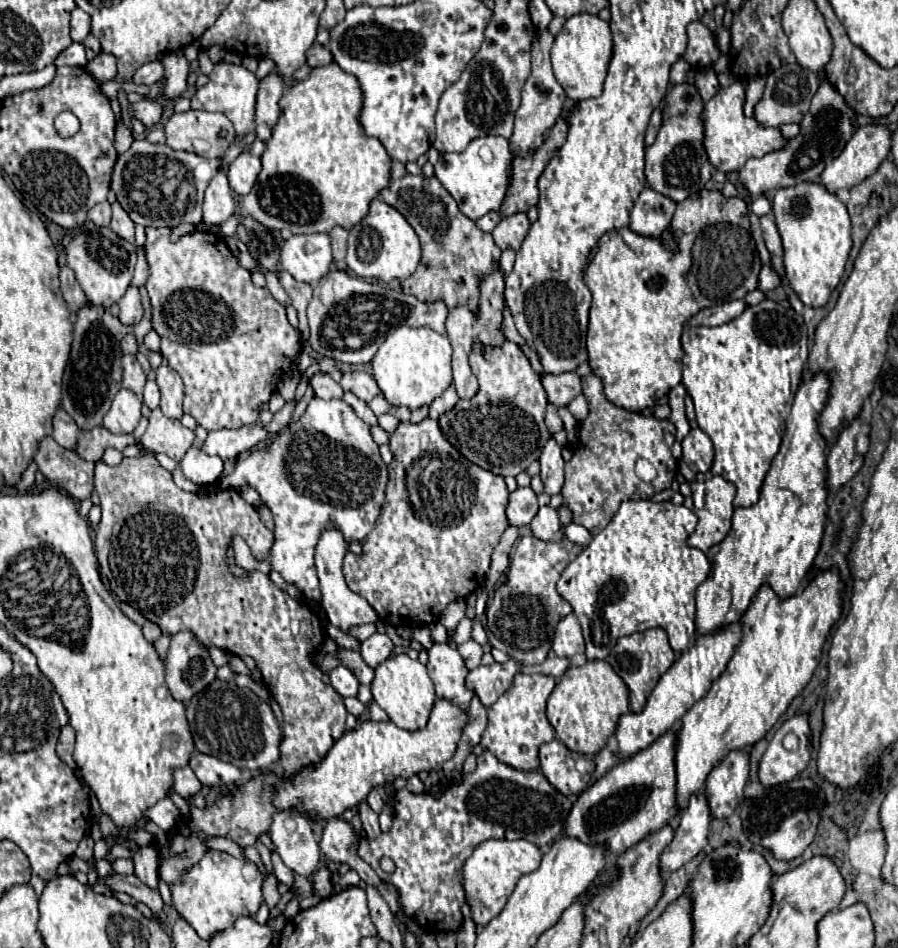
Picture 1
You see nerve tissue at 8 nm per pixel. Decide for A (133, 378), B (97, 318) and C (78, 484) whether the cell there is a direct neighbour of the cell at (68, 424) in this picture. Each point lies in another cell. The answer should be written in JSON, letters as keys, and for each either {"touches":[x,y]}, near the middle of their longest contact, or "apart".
{"A":"apart","B":{"touches":[72,418]},"C":{"touches":[62,446]}}

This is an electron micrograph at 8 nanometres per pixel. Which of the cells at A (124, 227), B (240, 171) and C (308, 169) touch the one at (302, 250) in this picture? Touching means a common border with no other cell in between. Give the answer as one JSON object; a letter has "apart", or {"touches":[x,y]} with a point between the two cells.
{"A":"apart","B":"apart","C":{"touches":[311,233]}}

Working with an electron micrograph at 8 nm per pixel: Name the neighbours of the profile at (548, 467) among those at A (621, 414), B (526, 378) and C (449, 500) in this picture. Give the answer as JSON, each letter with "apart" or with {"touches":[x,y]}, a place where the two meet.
{"A":{"touches":[564,477]},"B":{"touches":[542,448]},"C":"apart"}

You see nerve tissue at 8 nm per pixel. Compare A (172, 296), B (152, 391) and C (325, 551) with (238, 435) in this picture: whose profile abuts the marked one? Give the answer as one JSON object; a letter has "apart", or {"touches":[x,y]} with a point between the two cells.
{"A":{"touches":[233,428]},"B":"apart","C":"apart"}

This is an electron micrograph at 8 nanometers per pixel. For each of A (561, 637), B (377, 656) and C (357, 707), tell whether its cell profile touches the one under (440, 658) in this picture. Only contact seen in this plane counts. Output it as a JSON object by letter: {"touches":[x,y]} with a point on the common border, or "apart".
{"A":"apart","B":"apart","C":"apart"}

